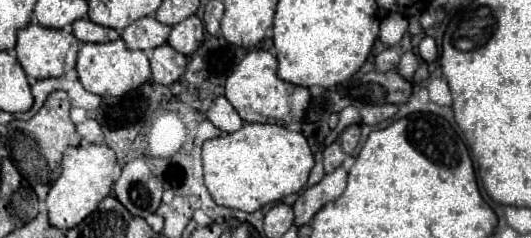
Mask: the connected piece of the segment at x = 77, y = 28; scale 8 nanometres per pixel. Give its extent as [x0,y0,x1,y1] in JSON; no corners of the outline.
[73,18,109,42]

